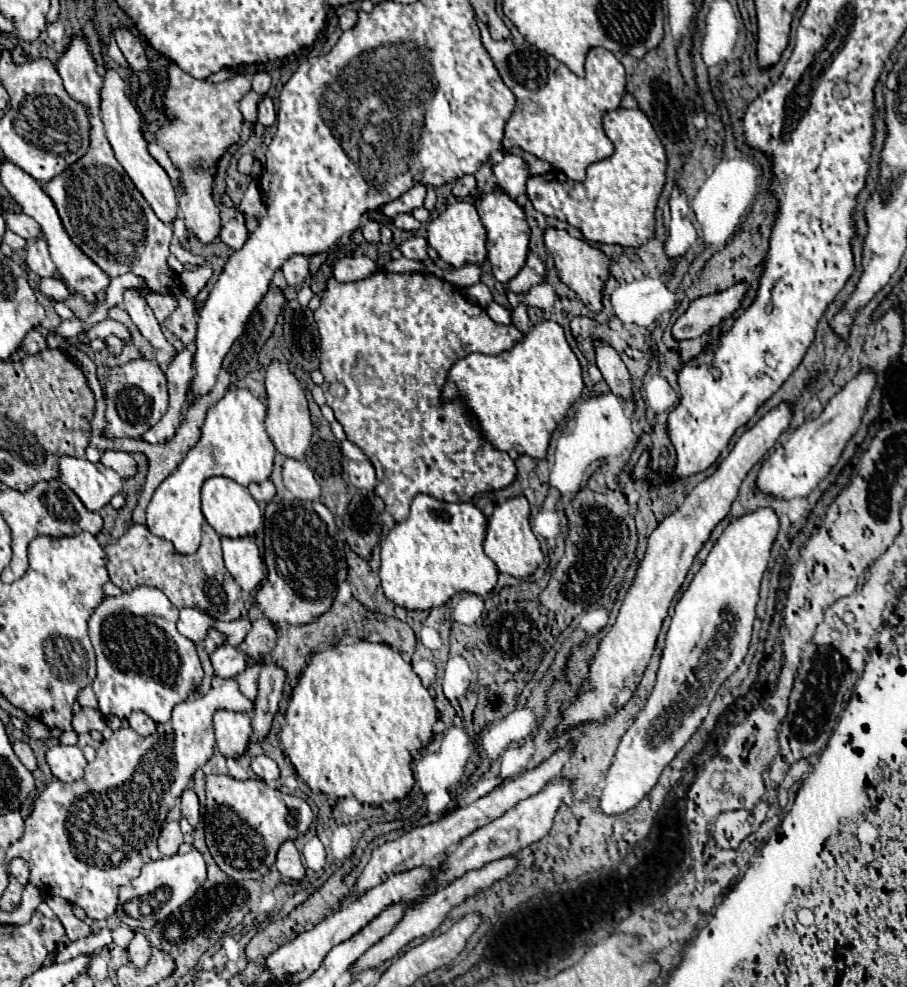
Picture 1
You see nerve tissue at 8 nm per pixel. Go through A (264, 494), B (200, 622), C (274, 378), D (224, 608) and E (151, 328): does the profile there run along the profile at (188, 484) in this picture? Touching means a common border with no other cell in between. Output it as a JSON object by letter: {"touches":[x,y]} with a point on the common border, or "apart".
{"A":{"touches":[257,481]},"B":"apart","C":{"touches":[266,430]},"D":{"touches":[172,542]},"E":"apart"}

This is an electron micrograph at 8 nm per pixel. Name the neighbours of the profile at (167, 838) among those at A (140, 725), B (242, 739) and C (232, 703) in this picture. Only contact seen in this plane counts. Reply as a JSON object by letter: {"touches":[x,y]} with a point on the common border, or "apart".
{"A":"apart","B":"apart","C":{"touches":[157,842]}}

